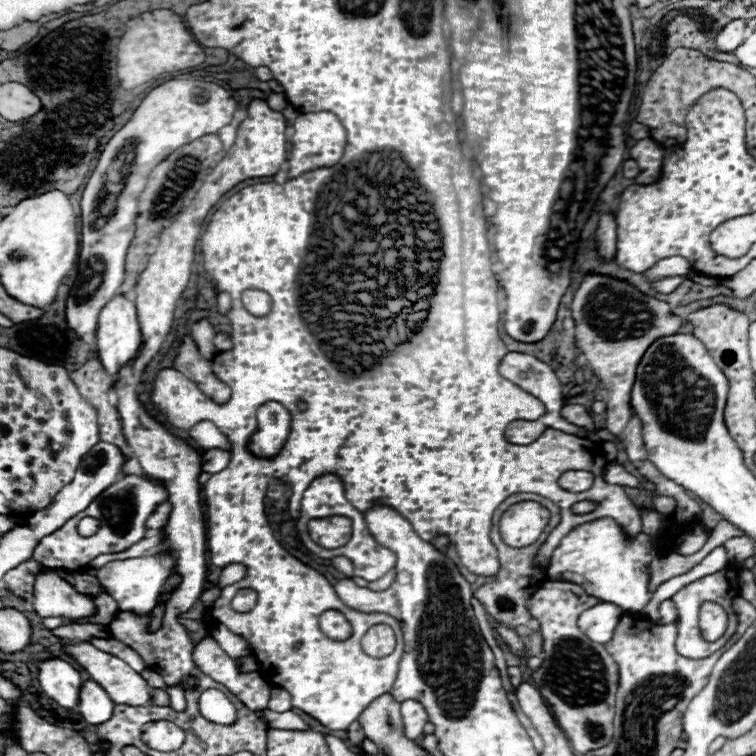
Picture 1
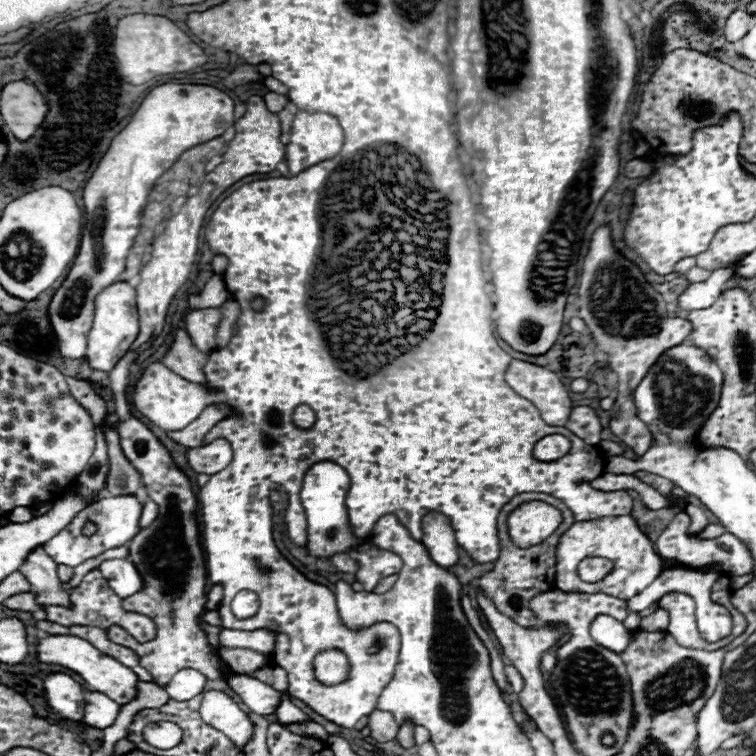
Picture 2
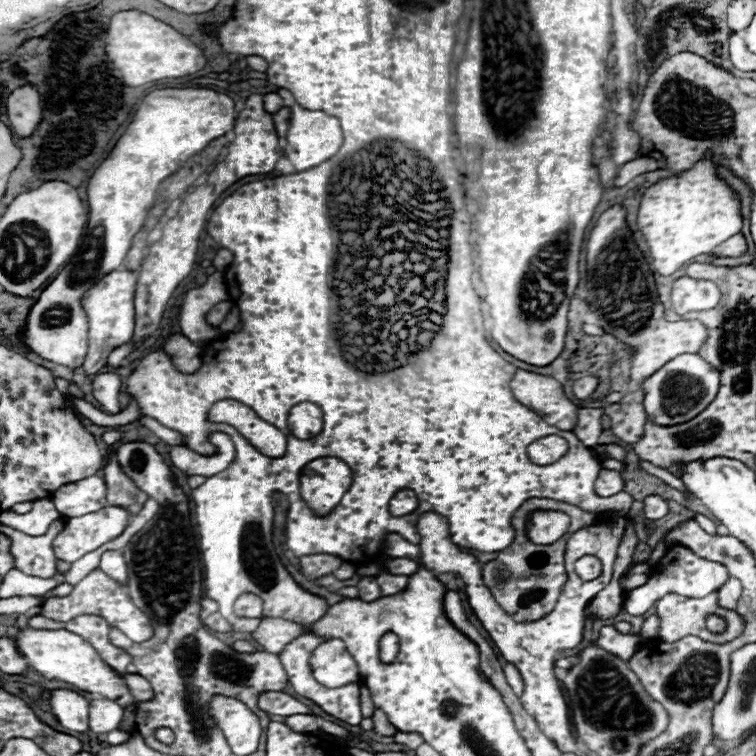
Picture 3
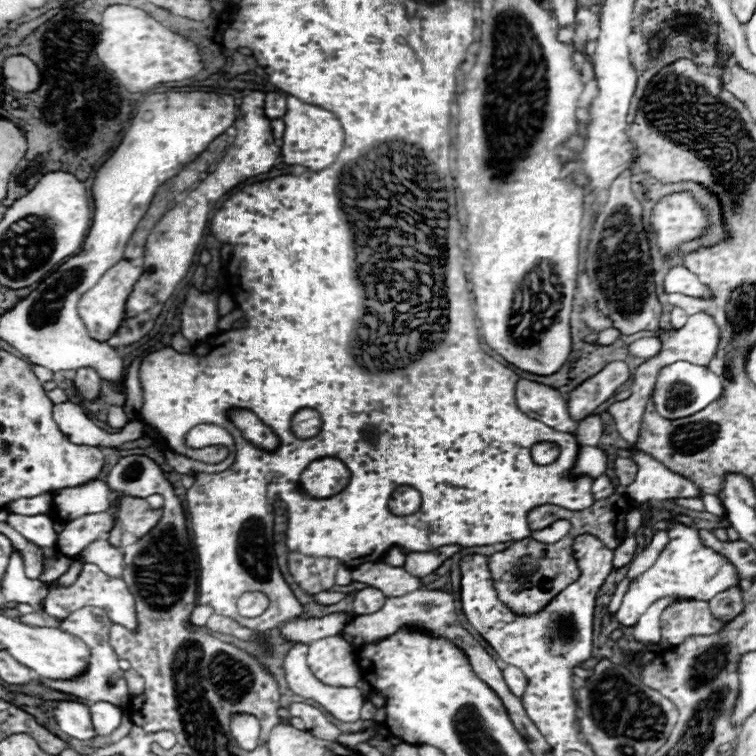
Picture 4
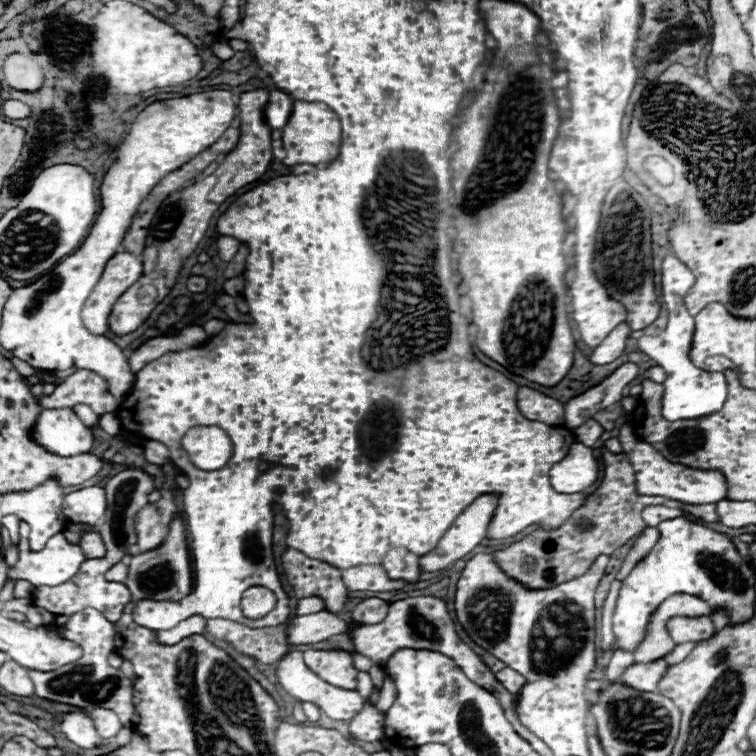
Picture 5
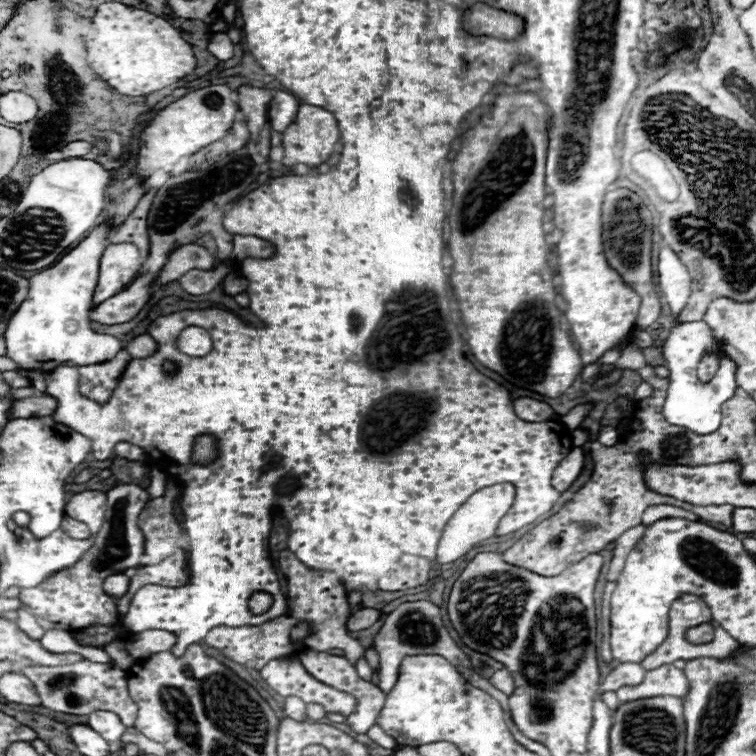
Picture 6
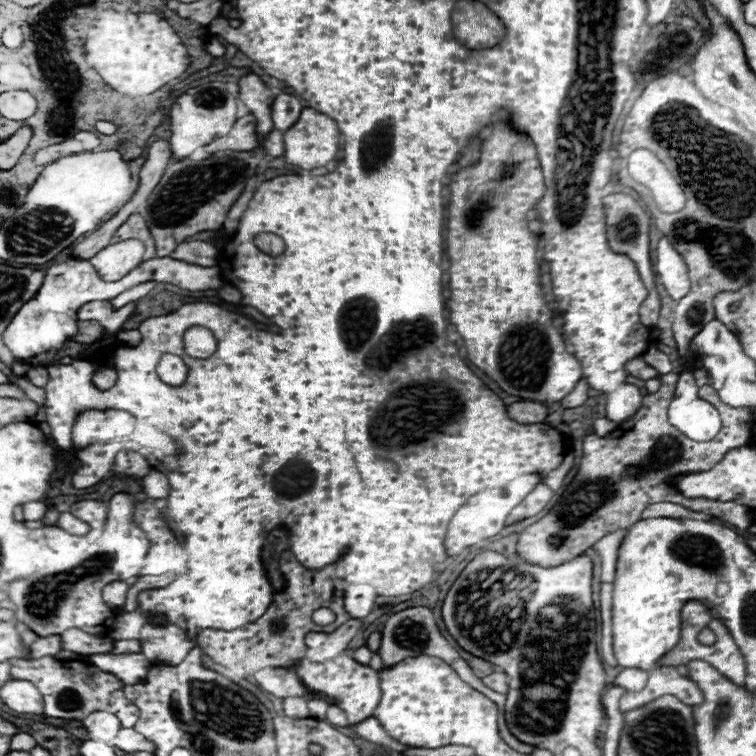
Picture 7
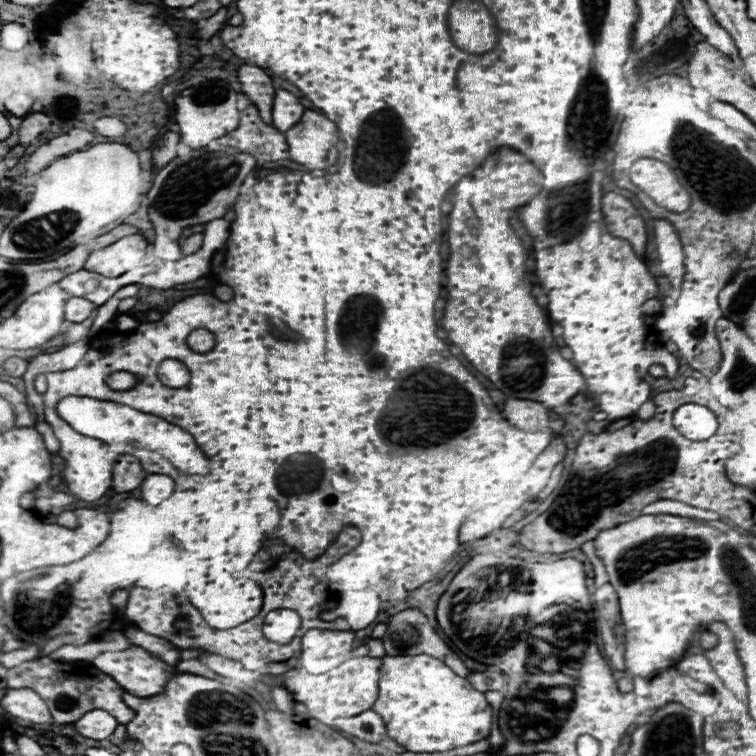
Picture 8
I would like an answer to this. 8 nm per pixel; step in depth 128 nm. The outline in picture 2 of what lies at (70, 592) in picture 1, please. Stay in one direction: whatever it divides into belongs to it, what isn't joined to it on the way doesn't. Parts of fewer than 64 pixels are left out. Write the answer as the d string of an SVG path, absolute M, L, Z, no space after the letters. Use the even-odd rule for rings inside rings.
M38 546L28 562L20 568L22 574L26 574L32 592L36 594L36 602L38 608L48 608L48 606L64 606L70 608L70 592L66 592L62 588L62 582L56 574L56 562L52 562L52 558L48 558L44 554L44 548Z

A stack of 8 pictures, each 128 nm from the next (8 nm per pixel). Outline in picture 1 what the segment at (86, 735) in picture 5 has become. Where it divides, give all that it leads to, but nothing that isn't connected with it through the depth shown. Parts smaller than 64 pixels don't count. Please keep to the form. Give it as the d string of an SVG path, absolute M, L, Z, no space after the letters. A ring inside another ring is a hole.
M48 658L38 664L38 680L48 698L64 708L78 706L82 674L62 658Z

